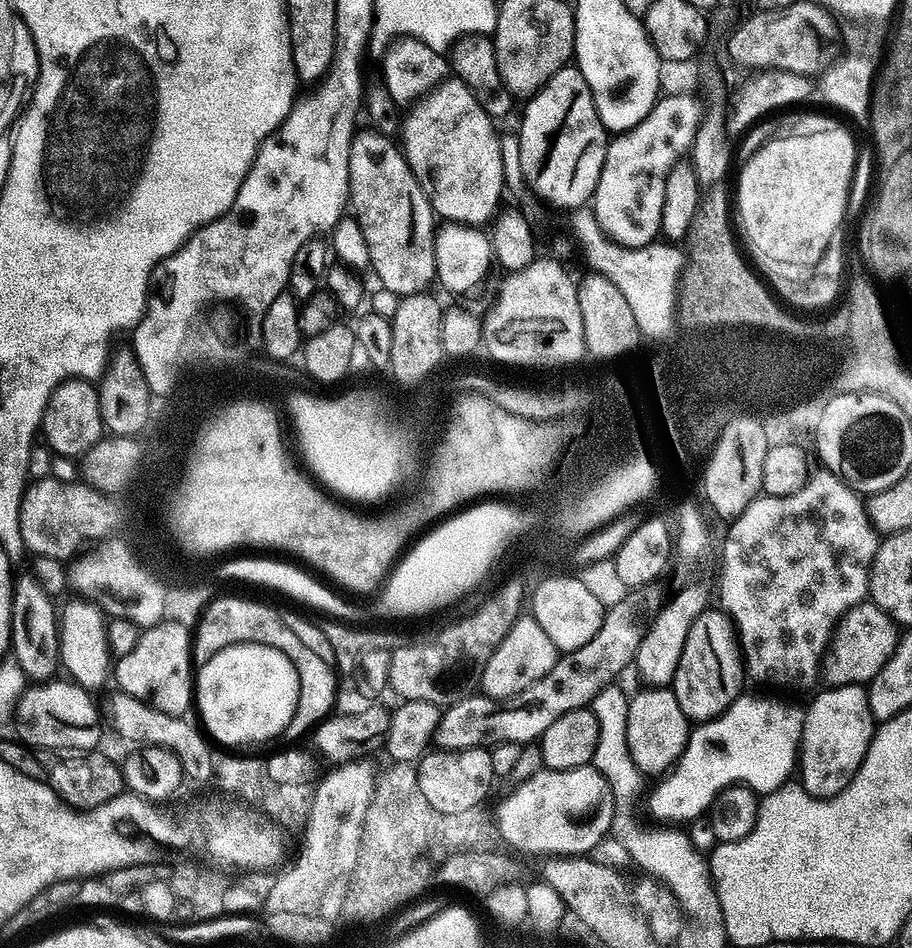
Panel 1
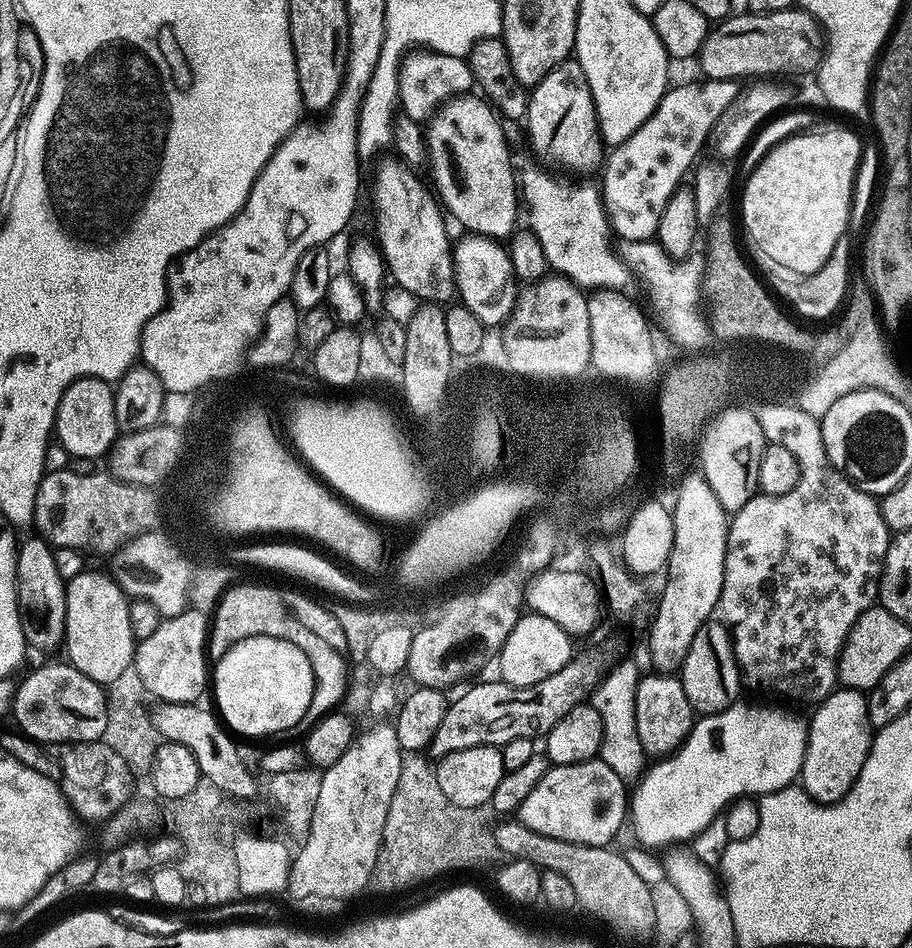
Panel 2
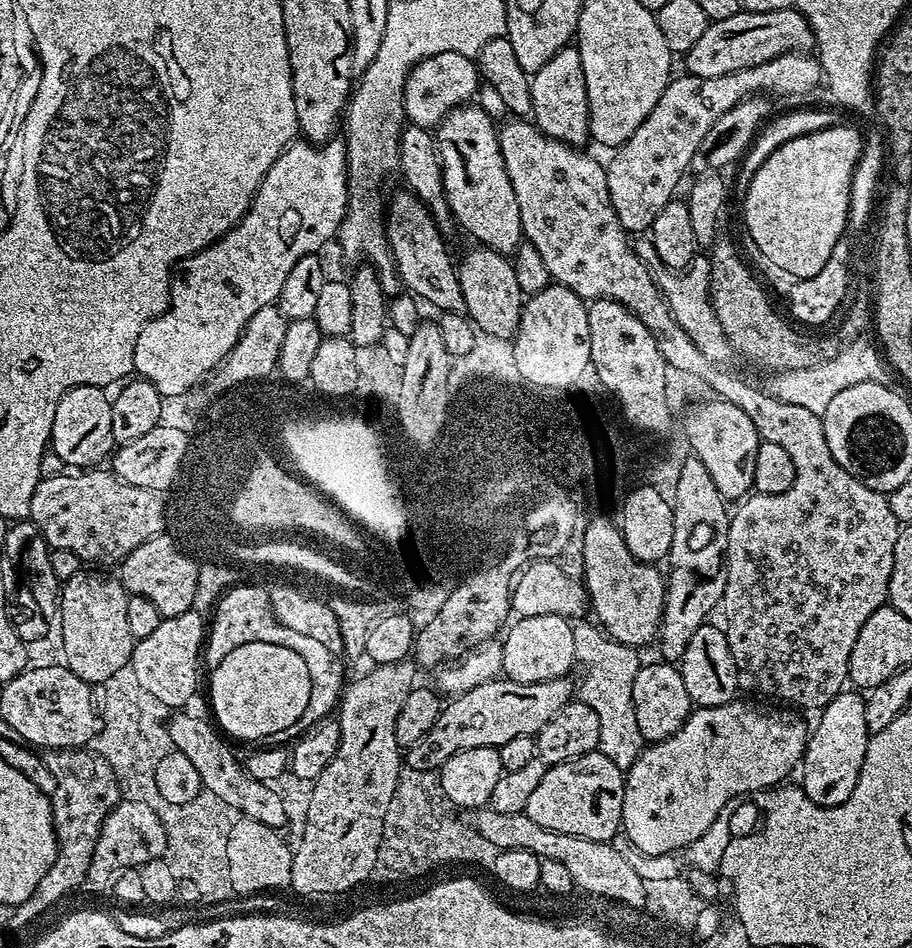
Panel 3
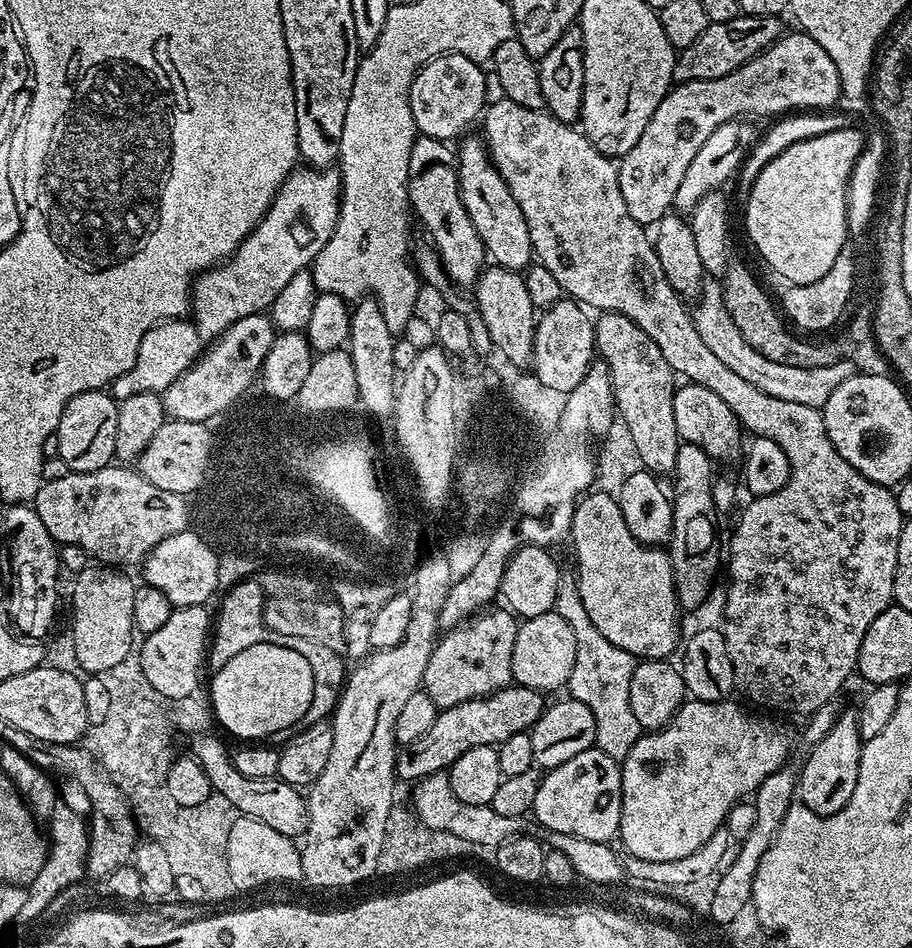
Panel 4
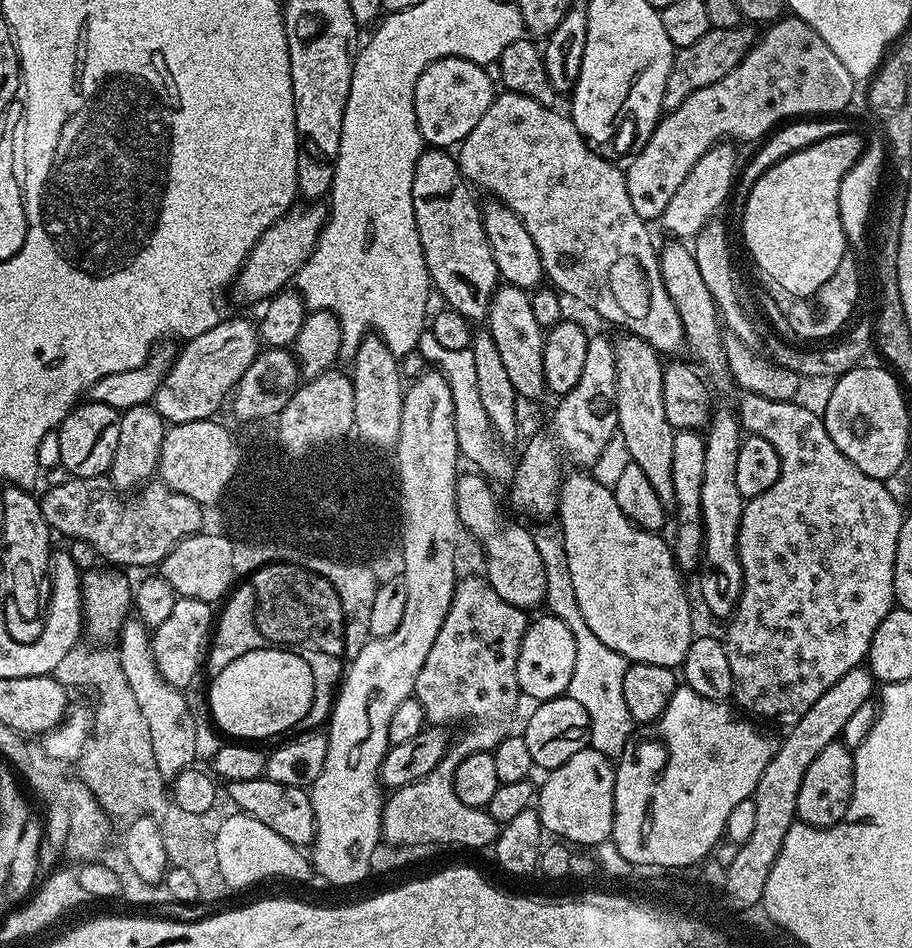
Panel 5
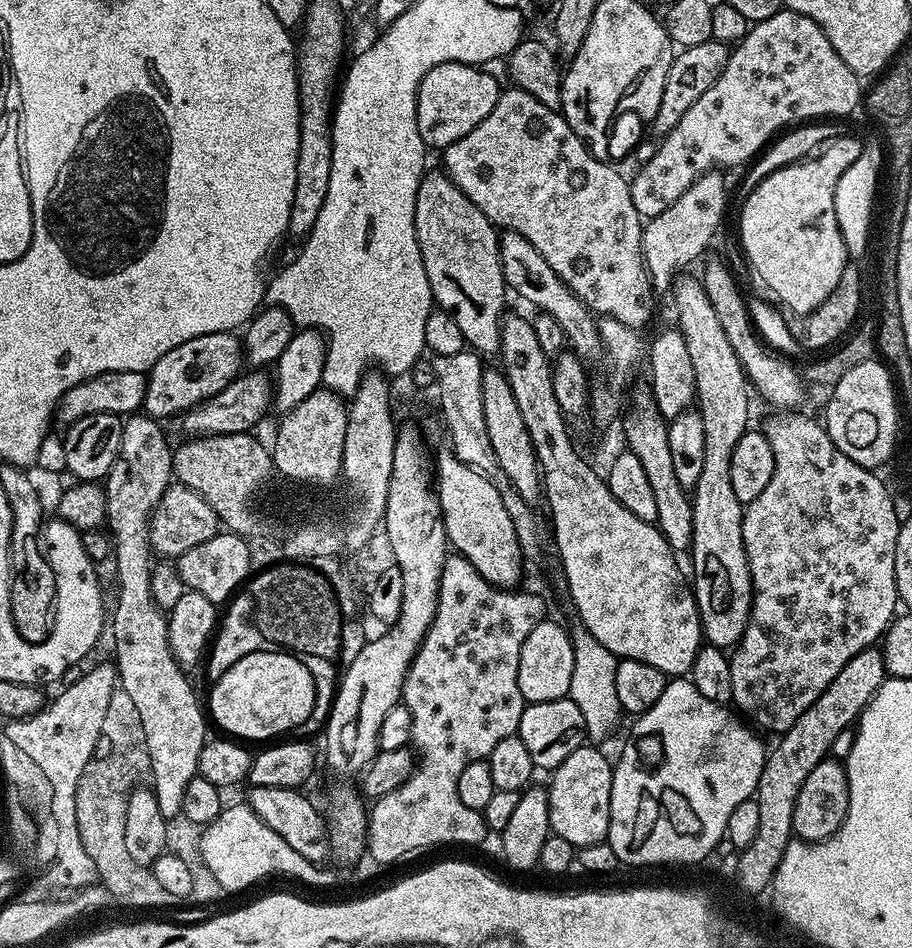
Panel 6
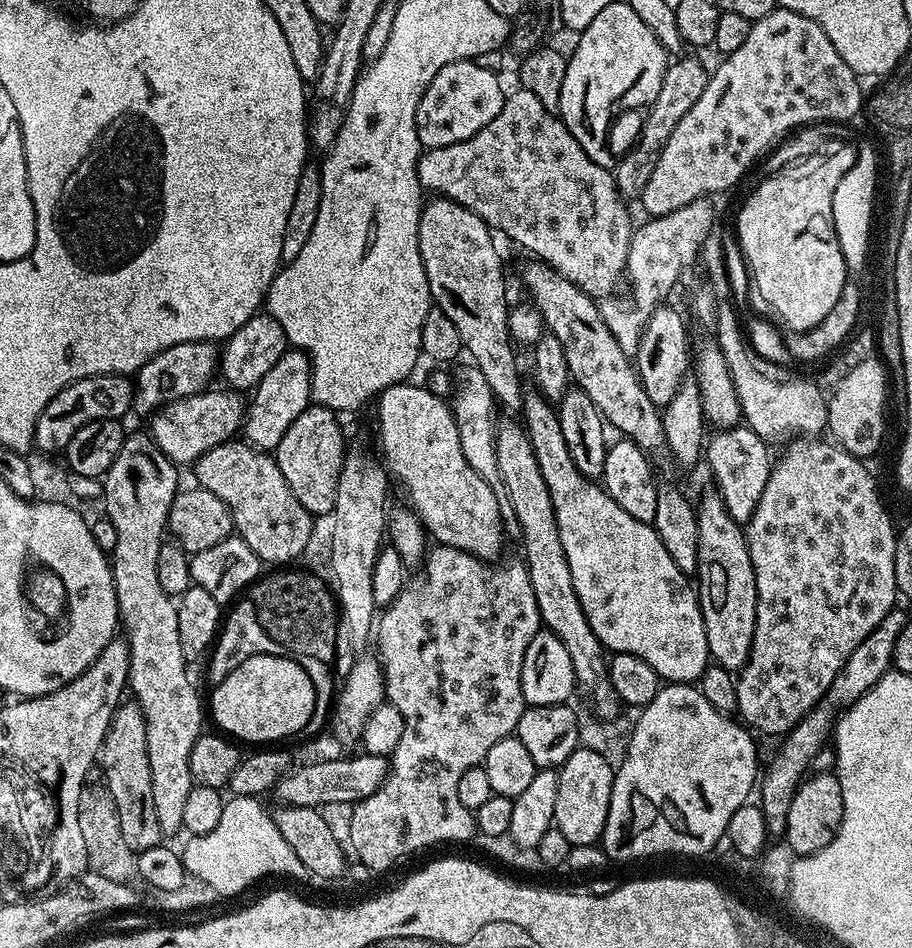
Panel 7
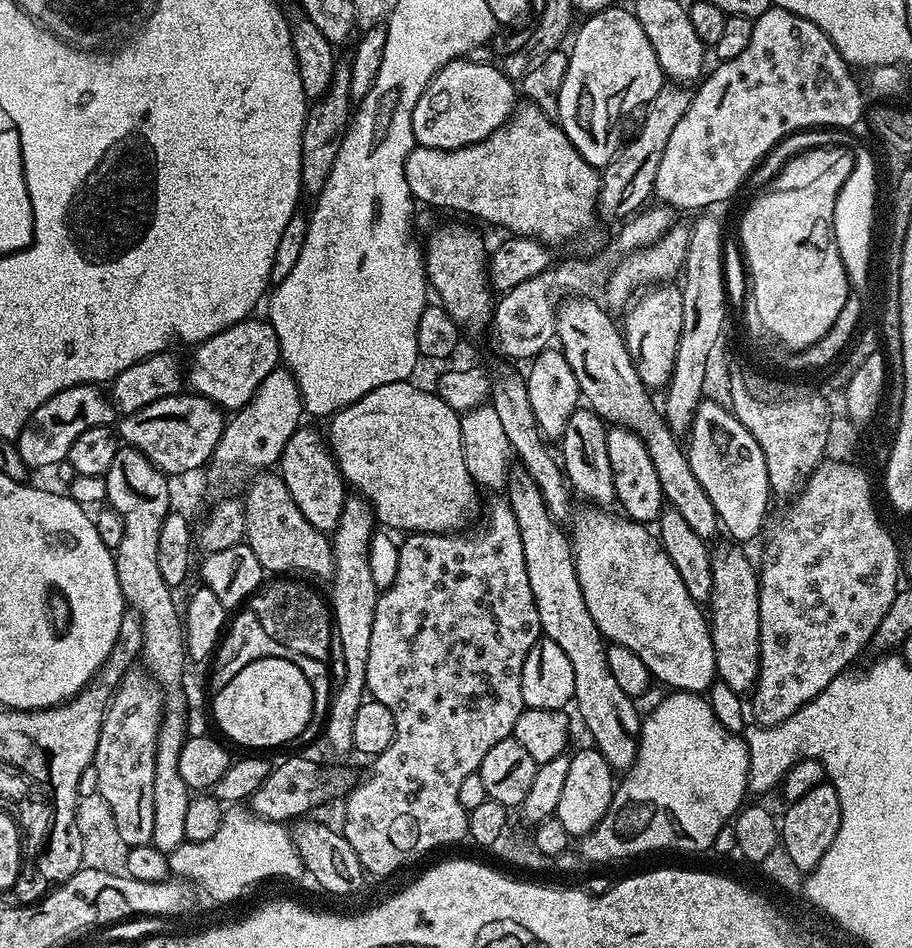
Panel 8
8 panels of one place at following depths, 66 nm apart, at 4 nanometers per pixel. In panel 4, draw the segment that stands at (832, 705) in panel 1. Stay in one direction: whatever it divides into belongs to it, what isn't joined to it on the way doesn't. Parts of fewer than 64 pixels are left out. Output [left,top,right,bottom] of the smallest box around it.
[798,710,862,816]

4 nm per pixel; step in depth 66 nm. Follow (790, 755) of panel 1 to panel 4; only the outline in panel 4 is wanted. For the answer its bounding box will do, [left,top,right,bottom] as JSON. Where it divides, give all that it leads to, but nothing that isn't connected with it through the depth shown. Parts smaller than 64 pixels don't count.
[618,699,792,862]

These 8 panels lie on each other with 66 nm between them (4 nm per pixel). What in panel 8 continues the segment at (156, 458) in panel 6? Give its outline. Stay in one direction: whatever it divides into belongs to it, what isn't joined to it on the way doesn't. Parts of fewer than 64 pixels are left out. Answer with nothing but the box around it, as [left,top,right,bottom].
[105,447,192,854]

